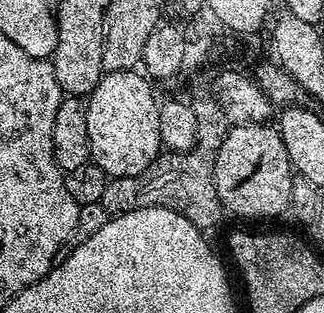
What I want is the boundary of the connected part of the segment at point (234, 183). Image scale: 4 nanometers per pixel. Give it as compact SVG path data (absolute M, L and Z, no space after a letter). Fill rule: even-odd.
M271 124L234 125L228 129L214 163L214 183L220 204L240 217L280 217L289 212L294 170L279 128Z

